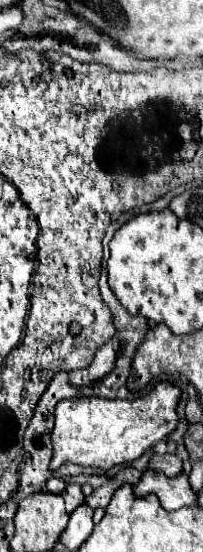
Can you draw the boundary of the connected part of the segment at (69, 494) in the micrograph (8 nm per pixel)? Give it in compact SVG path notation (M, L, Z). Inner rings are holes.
M67 484L67 488L63 490L61 494L65 498L65 504L67 504L67 512L71 514L77 506L81 506L85 502L85 494L81 492L81 486L79 484Z

